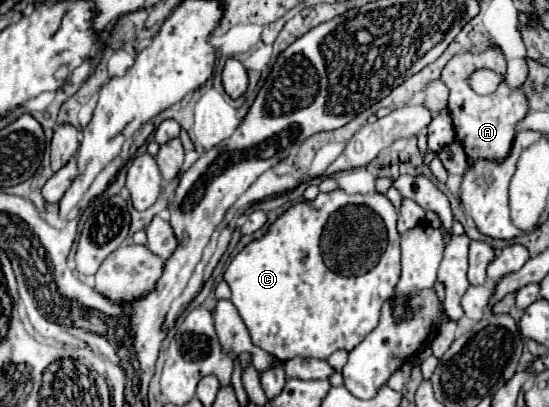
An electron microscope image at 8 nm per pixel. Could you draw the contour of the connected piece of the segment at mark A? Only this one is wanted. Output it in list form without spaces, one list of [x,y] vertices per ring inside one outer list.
[[[491,45],[481,53],[457,53],[441,71],[441,81],[449,87],[449,113],[453,119],[455,137],[463,145],[467,157],[473,161],[481,157],[489,161],[505,161],[511,151],[517,127],[529,111],[529,101],[521,90],[507,87],[505,81],[499,83],[495,93],[487,97],[477,95],[469,87],[469,77],[477,69],[491,69],[497,75],[505,77],[507,67],[505,67],[505,57],[501,49],[497,45]]]

